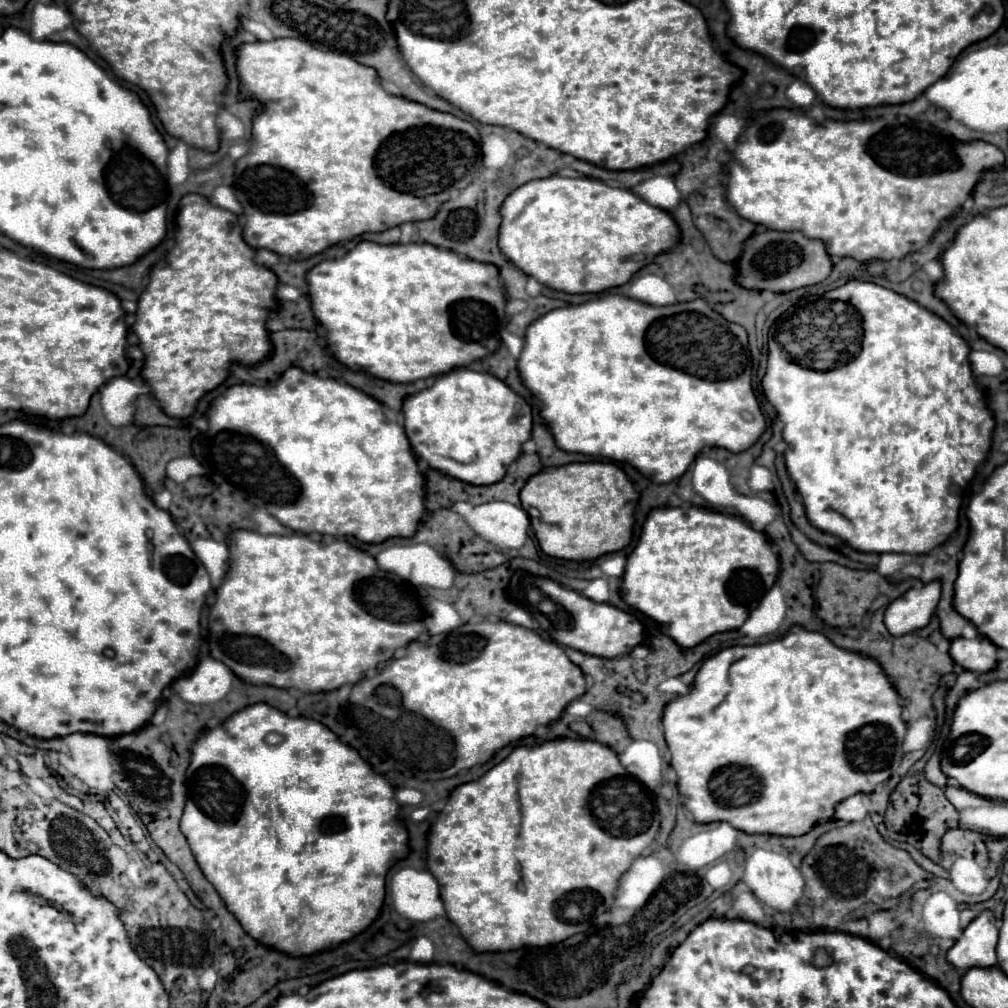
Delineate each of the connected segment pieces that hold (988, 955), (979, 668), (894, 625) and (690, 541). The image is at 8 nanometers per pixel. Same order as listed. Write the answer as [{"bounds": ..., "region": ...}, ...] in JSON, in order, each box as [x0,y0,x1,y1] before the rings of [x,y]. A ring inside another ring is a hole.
[{"bounds":[948,910,998,972],"region":[[[984,910],[948,950],[948,962],[964,972],[970,968],[992,968],[996,966],[996,944],[998,922],[990,910]]]},{"bounds":[950,636,998,672],"region":[[[986,636],[974,640],[952,640],[950,656],[956,664],[972,672],[990,672],[998,668],[998,648]]]},{"bounds":[884,580,940,636],"region":[[[932,580],[922,588],[912,588],[902,598],[894,600],[884,612],[884,624],[888,632],[892,636],[904,636],[928,626],[936,612],[940,592],[940,580]]]},{"bounds":[622,504,780,648],"region":[[[682,504],[682,506],[666,506],[666,508],[656,508],[648,514],[644,526],[642,526],[642,534],[640,534],[640,540],[634,548],[634,552],[628,556],[628,562],[626,562],[626,572],[622,576],[622,598],[628,606],[640,610],[642,614],[654,618],[656,622],[662,624],[664,632],[668,636],[672,636],[682,648],[694,648],[696,644],[704,642],[706,638],[710,638],[712,634],[718,634],[718,632],[726,632],[726,630],[738,630],[746,618],[750,616],[750,612],[760,604],[760,600],[766,596],[766,592],[776,584],[778,580],[778,574],[780,574],[780,562],[778,562],[778,556],[772,552],[766,536],[758,530],[754,530],[752,526],[748,526],[742,518],[738,516],[726,516],[726,514],[720,514],[720,512],[714,512],[714,510],[702,510],[702,508],[696,508],[696,506],[690,506],[690,504]]]}]

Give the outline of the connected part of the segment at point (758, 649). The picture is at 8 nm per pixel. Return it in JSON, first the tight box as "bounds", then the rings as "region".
{"bounds":[664,626,908,836],"region":[[[794,626],[786,636],[756,644],[756,646],[732,646],[726,648],[712,658],[708,658],[700,672],[696,674],[694,686],[686,696],[678,696],[668,702],[664,708],[664,734],[668,742],[668,750],[672,754],[670,766],[678,774],[678,790],[684,796],[684,806],[694,814],[696,822],[730,822],[734,828],[744,830],[748,834],[776,834],[776,836],[802,836],[816,826],[818,820],[828,820],[834,816],[836,804],[854,796],[854,794],[870,794],[878,784],[884,784],[900,766],[904,756],[904,736],[908,732],[908,722],[902,718],[902,702],[892,686],[888,674],[882,666],[864,654],[844,650],[834,646],[824,634],[810,632],[800,626]]]}

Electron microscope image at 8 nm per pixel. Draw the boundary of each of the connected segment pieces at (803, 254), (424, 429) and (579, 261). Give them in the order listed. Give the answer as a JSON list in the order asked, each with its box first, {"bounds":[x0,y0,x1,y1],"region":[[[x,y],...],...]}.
[{"bounds":[738,230,832,292],"region":[[[758,230],[750,240],[746,240],[744,252],[738,260],[738,282],[744,288],[754,290],[774,290],[790,292],[802,286],[820,284],[832,272],[832,260],[826,246],[820,240],[810,240],[800,232],[776,232]]]},{"bounds":[404,368,532,486],"region":[[[462,368],[438,376],[432,388],[426,388],[404,400],[404,428],[416,456],[428,460],[432,468],[450,472],[450,476],[458,476],[458,480],[466,480],[474,486],[490,486],[504,478],[508,466],[522,454],[522,444],[530,440],[532,408],[500,378],[488,372]]]},{"bounds":[498,176,678,294],"region":[[[550,176],[532,180],[516,188],[502,204],[502,228],[498,236],[500,250],[518,264],[522,272],[538,282],[568,294],[602,292],[626,284],[638,270],[650,264],[658,254],[670,252],[678,242],[678,224],[662,210],[646,204],[628,188],[612,188],[594,178]]]}]

